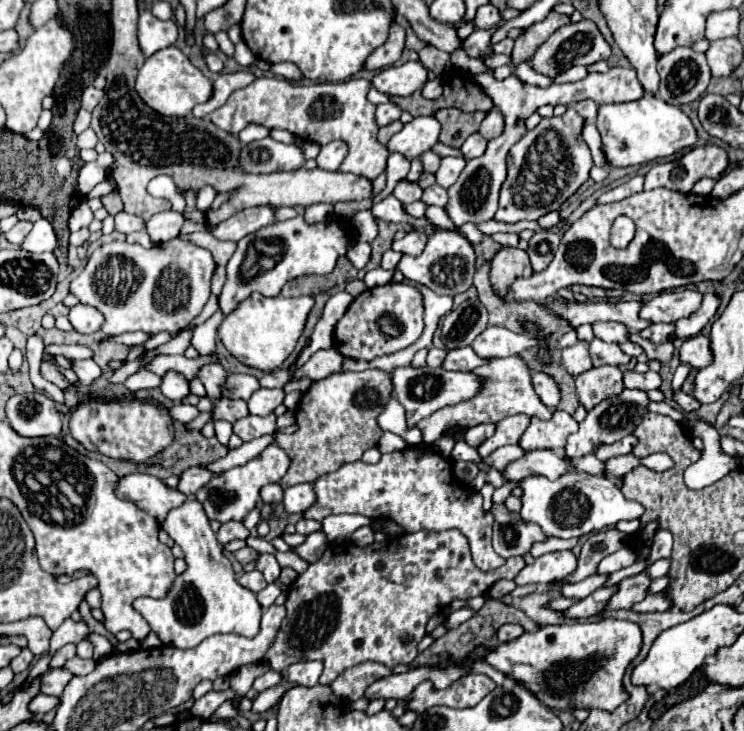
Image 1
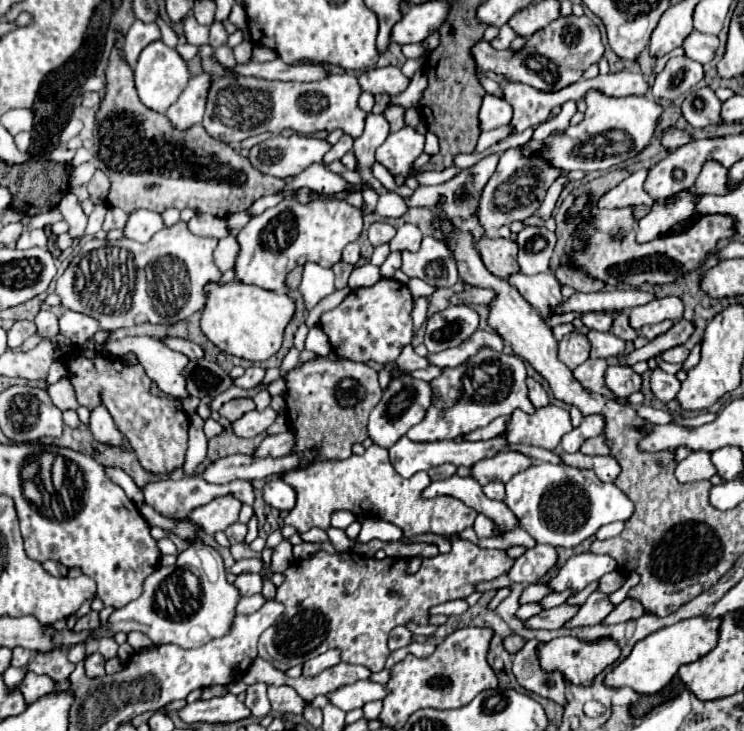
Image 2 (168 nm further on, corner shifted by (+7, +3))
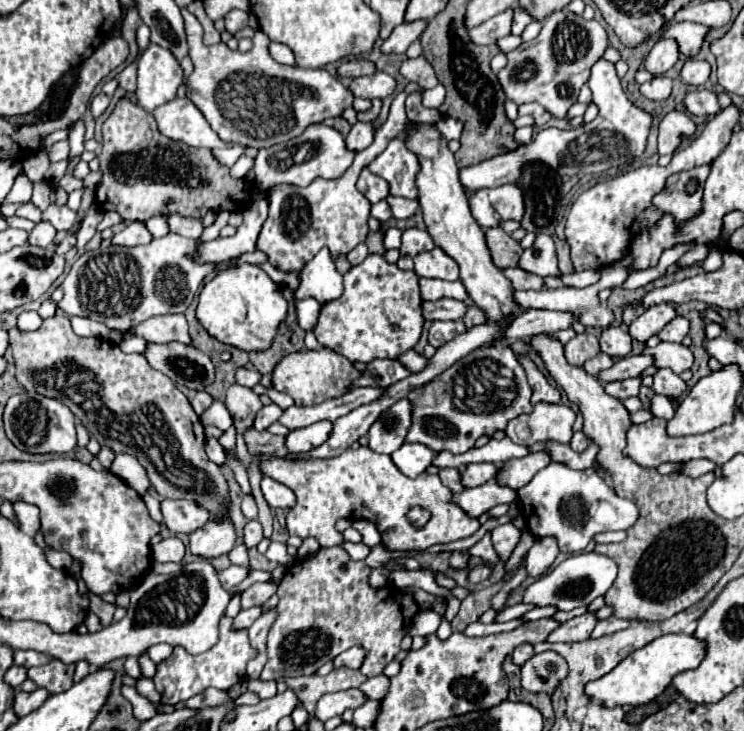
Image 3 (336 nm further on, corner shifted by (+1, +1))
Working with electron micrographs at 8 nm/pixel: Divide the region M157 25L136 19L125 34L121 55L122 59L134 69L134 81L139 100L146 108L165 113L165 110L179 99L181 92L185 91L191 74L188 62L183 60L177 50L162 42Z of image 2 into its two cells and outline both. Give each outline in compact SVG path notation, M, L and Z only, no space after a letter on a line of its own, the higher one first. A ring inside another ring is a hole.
M136 19L133 25L130 26L127 34L125 34L121 55L122 59L124 59L132 69L135 69L141 52L148 44L152 44L152 42L161 38L161 32L157 25L156 23L147 24Z
M161 39L155 40L141 52L134 69L134 81L139 100L154 112L165 113L165 110L179 99L185 91L191 77L188 62L185 62L178 51L164 44Z

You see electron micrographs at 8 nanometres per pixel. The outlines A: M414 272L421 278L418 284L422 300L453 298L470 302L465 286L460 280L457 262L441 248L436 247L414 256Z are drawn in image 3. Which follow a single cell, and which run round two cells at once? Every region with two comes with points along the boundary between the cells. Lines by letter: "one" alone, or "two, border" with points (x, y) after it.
A: two, border (421, 278), (440, 279), (459, 279)

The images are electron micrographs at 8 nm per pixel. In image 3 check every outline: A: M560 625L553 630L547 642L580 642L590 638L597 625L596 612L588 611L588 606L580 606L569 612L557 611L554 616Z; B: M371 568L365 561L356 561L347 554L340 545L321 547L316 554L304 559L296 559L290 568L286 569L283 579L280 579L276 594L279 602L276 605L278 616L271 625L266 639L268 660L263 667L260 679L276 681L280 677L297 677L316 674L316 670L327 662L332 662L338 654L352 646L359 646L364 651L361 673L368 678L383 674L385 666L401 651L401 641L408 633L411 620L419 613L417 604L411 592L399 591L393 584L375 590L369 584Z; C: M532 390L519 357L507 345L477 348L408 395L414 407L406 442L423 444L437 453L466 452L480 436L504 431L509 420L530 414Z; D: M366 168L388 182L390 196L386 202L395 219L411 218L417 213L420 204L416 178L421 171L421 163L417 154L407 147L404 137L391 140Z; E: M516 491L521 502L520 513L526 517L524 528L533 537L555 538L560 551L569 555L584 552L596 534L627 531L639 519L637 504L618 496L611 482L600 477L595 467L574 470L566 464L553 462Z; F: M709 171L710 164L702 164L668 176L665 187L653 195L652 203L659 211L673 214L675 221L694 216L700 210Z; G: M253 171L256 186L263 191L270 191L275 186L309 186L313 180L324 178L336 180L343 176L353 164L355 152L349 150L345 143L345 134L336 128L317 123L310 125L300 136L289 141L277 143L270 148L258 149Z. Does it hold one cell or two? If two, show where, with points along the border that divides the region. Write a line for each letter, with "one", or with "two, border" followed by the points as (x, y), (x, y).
A: two, border (587, 611), (573, 617), (560, 623)
B: one
C: one
D: two, border (390, 195), (404, 196), (417, 199)
E: one
F: one
G: one

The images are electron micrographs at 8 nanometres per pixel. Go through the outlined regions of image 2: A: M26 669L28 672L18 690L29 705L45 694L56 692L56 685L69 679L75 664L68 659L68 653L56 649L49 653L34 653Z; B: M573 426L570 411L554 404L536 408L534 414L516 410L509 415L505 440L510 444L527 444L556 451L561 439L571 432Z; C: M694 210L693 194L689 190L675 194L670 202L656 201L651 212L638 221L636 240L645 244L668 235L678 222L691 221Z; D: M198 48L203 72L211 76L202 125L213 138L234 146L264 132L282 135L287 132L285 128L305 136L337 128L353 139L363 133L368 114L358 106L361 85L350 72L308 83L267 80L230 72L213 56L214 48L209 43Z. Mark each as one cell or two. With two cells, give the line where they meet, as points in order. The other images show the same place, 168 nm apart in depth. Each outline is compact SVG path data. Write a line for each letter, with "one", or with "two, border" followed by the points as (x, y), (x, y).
A: two, border (28, 672), (34, 671), (45, 674), (56, 684)
B: one
C: one
D: one

